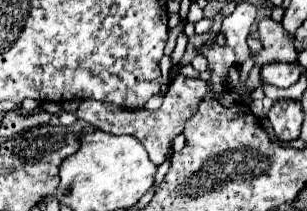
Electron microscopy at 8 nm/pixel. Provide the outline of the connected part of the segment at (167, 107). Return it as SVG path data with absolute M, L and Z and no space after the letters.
M178 76L169 84L168 90L163 97L163 103L158 110L150 112L150 110L122 110L114 104L106 102L96 102L96 100L82 100L76 116L84 122L88 122L98 130L110 132L110 134L130 134L136 136L142 146L146 148L150 160L154 164L162 164L166 160L166 154L170 150L172 138L178 136L184 128L184 122L196 112L202 96L206 92L206 82L204 80L192 80L192 78L184 78Z

